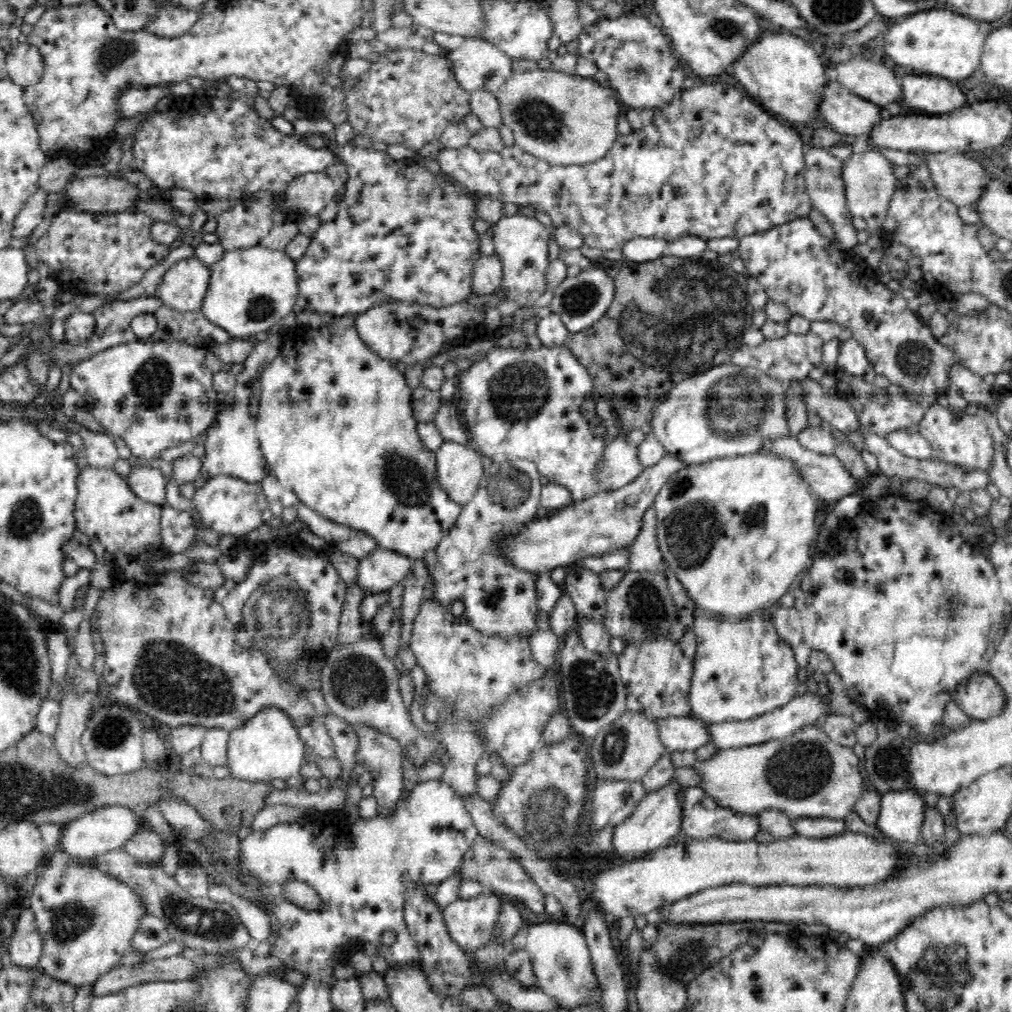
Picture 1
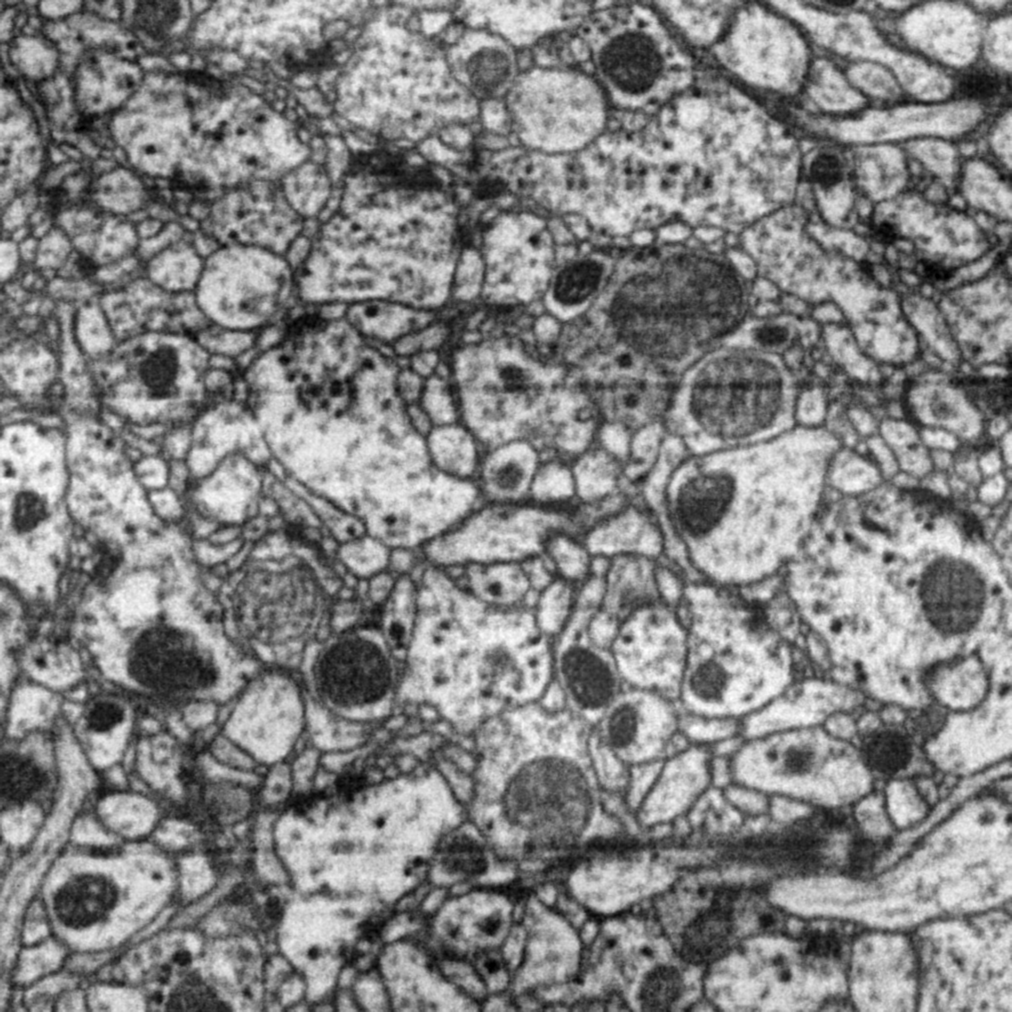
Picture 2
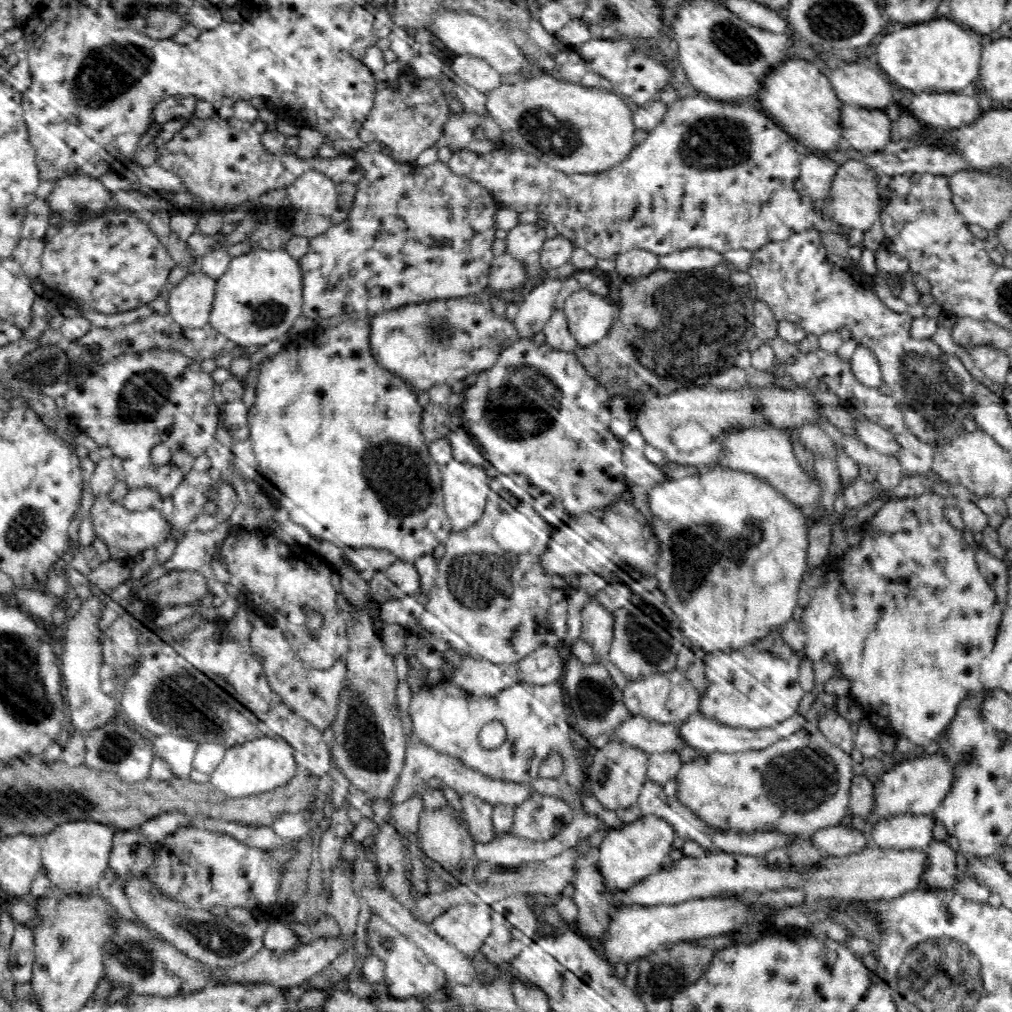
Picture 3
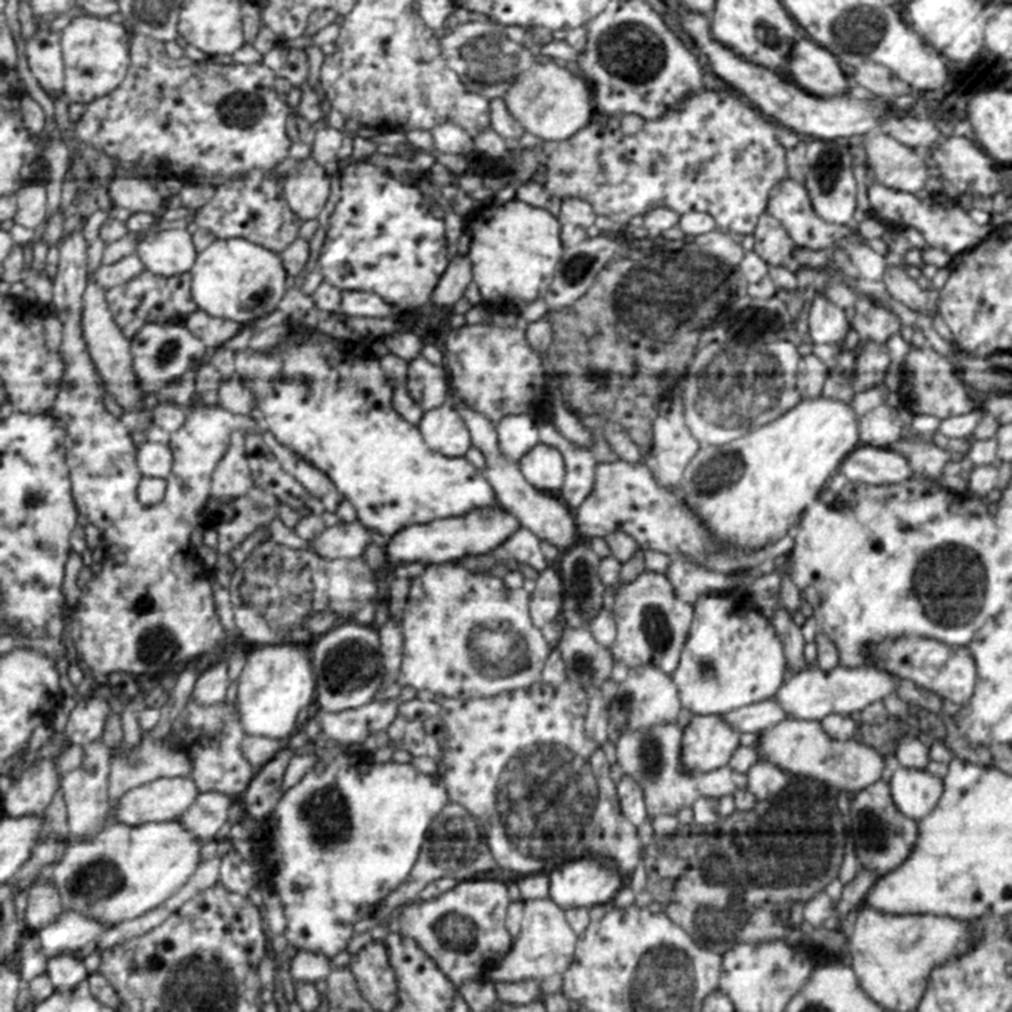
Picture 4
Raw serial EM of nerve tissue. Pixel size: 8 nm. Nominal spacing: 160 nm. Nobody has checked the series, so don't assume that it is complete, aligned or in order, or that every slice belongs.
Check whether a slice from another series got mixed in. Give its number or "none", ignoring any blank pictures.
none

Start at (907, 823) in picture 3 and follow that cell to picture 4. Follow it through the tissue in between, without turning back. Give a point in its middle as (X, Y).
(916, 793)

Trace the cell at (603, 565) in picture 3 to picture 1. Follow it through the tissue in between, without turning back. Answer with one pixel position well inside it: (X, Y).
(611, 521)

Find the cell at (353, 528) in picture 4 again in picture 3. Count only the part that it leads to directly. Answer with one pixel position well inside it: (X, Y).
(402, 579)

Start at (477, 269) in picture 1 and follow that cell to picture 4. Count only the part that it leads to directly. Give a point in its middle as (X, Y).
(458, 274)

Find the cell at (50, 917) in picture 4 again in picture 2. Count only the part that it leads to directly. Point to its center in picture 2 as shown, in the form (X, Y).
(36, 930)

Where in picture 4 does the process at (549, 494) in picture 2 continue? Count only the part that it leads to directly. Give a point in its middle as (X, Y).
(544, 467)

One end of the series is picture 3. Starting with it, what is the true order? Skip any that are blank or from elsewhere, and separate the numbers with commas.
3, 1, 2, 4

